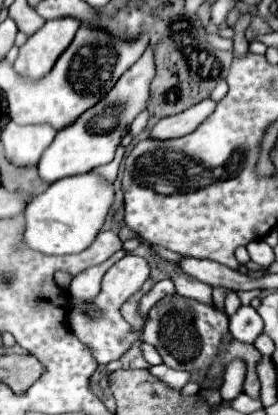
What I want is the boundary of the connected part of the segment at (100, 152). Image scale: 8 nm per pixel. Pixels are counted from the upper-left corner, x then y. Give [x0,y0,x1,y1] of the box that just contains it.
[38,47,156,183]

